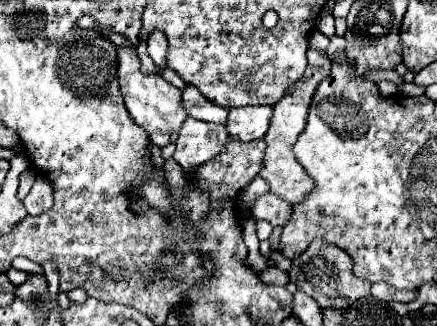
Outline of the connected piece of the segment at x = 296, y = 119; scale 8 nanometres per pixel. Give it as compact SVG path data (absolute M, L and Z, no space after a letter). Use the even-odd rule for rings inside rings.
M309 49L307 61L309 63L307 63L305 75L297 83L293 83L293 87L289 87L289 91L281 97L281 101L277 105L273 105L269 131L265 135L267 151L265 151L265 159L261 163L261 171L259 171L259 177L263 177L269 183L271 191L279 197L285 197L285 201L289 201L291 205L297 203L301 197L305 197L313 189L313 181L309 179L305 169L297 163L291 147L297 141L297 137L301 135L301 131L305 129L305 115L309 111L309 103L311 103L311 97L313 97L319 81L323 81L331 69L331 61L329 61L327 53L323 53L323 51Z

